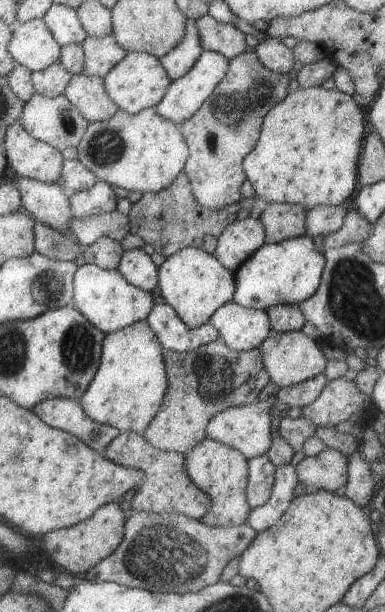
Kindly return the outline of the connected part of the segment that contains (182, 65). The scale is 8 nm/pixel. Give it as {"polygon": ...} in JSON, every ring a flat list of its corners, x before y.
{"polygon":[[187,19,185,32,179,43,159,59,169,80,173,82,184,75,194,65,202,50,195,21]]}

